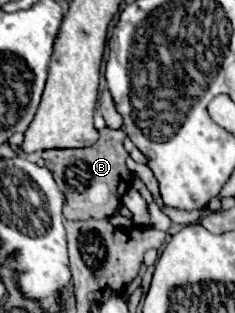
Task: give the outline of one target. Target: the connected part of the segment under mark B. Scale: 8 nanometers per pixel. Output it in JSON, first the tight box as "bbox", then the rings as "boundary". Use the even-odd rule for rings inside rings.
{"bbox":[43,127,133,219],"boundary":[[[103,127],[101,137],[91,147],[83,149],[51,149],[43,151],[47,167],[53,171],[55,181],[65,197],[63,215],[65,219],[107,219],[117,209],[121,197],[131,187],[133,173],[127,169],[127,151],[123,149],[125,131]]]}

